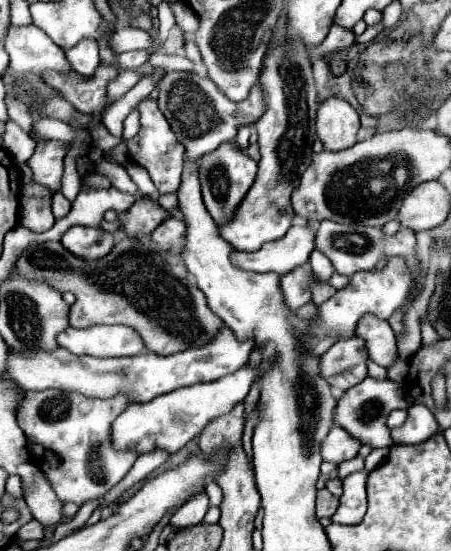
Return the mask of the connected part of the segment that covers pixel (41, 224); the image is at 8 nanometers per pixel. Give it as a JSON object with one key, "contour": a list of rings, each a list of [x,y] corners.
{"contour":[[[50,191],[48,197],[22,197],[20,199],[20,209],[18,209],[18,223],[22,227],[28,227],[30,231],[42,233],[48,231],[54,225],[54,215],[52,215],[52,195]]]}

